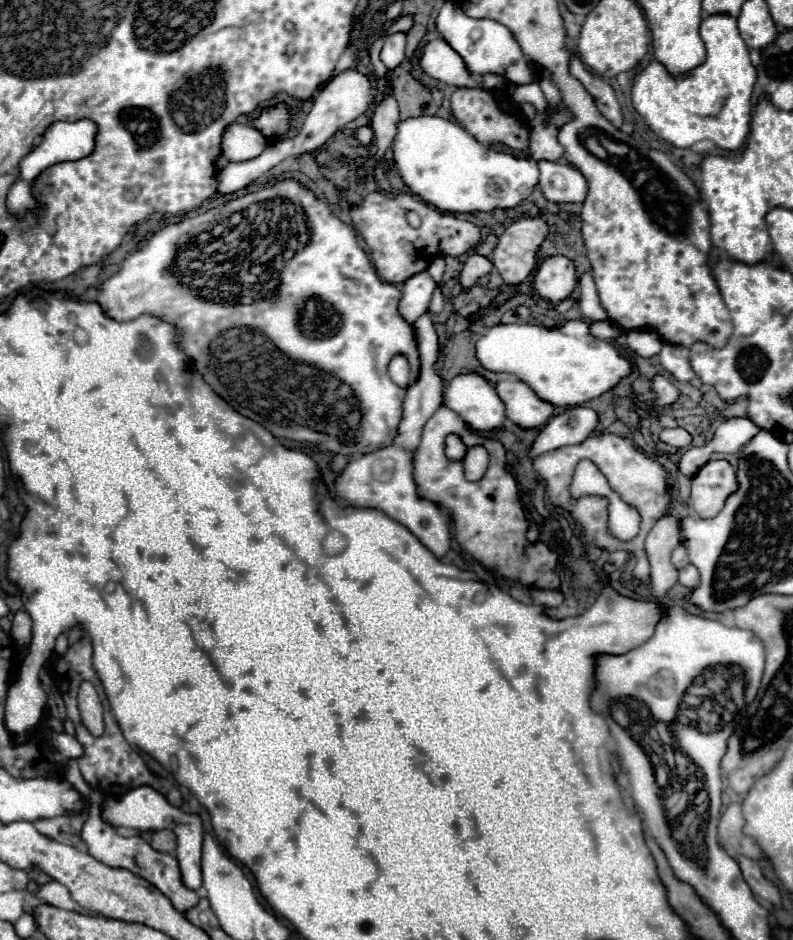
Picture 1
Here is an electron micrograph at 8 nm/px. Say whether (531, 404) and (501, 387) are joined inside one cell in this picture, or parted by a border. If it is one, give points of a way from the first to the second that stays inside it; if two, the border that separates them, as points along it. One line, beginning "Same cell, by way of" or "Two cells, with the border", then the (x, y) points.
Same cell, by way of (519, 390)

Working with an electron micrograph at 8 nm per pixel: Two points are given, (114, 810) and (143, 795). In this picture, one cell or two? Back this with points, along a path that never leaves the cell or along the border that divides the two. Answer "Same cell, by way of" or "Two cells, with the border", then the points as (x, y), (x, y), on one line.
Same cell, by way of (136, 808)

